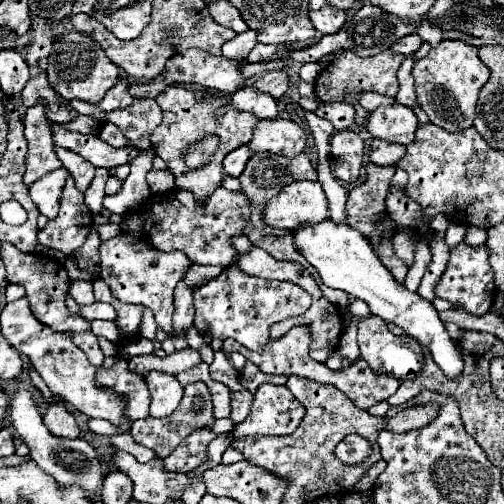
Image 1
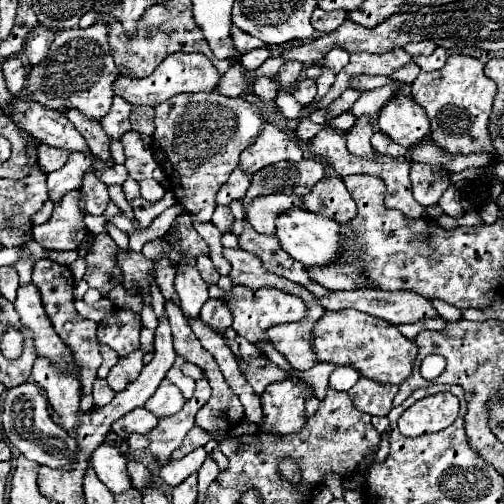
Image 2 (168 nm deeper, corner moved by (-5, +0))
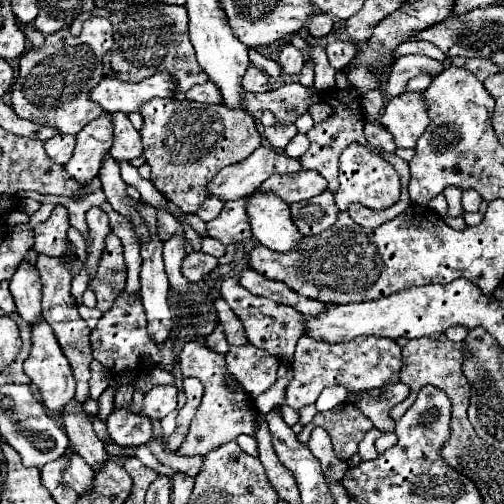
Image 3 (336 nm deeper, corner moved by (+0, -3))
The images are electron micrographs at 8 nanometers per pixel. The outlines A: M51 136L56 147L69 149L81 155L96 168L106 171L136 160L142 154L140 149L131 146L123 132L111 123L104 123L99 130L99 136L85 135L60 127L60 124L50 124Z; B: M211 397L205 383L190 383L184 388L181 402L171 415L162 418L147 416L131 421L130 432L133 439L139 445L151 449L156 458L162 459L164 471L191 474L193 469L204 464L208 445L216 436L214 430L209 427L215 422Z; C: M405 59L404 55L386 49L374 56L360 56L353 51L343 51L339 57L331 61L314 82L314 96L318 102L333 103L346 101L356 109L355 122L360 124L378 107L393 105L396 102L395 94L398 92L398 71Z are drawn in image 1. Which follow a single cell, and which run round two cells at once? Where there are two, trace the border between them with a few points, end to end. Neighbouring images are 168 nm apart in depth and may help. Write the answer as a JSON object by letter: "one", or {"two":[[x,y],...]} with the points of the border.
{"A":{"two":[[98,136],[115,147],[130,146]]},"B":{"two":[[208,427],[193,430],[162,460]]},"C":{"two":[[393,97],[369,89],[361,91],[356,96],[357,102],[368,112]]}}

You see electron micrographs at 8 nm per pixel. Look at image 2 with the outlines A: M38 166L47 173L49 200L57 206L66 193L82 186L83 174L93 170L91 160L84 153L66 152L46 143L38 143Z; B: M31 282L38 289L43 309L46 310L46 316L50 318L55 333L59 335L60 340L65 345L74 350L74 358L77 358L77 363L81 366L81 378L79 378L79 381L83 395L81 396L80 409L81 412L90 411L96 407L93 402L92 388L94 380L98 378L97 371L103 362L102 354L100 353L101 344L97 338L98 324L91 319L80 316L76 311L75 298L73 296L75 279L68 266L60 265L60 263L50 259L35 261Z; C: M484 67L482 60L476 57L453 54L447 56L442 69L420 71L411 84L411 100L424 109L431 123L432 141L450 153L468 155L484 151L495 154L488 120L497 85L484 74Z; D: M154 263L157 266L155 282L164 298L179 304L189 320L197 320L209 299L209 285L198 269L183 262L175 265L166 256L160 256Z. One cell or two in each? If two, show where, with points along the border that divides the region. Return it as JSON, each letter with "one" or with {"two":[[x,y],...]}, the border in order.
{"A":{"two":[[70,153],[68,160],[60,168],[47,174]]},"B":"one","C":"one","D":{"two":[[177,265],[175,267],[173,289],[179,303]]}}

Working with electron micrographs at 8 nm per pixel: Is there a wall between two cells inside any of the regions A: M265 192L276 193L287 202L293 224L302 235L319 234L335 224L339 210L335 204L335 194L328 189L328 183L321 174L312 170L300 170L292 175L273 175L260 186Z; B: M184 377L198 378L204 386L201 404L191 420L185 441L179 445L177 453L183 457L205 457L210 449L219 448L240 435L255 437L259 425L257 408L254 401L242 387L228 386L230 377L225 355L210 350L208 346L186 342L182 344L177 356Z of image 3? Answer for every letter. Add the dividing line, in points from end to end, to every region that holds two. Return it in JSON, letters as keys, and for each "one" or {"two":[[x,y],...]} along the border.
{"A":{"two":[[327,189],[312,198],[292,202],[289,205]]},"B":"one"}

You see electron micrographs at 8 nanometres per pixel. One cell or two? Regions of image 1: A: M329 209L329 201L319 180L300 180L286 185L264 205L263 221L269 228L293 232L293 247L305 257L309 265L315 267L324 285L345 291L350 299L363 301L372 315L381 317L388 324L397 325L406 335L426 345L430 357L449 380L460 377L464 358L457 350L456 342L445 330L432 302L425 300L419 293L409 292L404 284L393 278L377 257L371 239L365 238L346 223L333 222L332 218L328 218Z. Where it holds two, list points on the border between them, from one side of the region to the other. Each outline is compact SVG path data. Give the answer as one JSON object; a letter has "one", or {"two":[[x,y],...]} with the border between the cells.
{"A":{"two":[[327,218],[315,223],[299,224],[291,231]]}}

